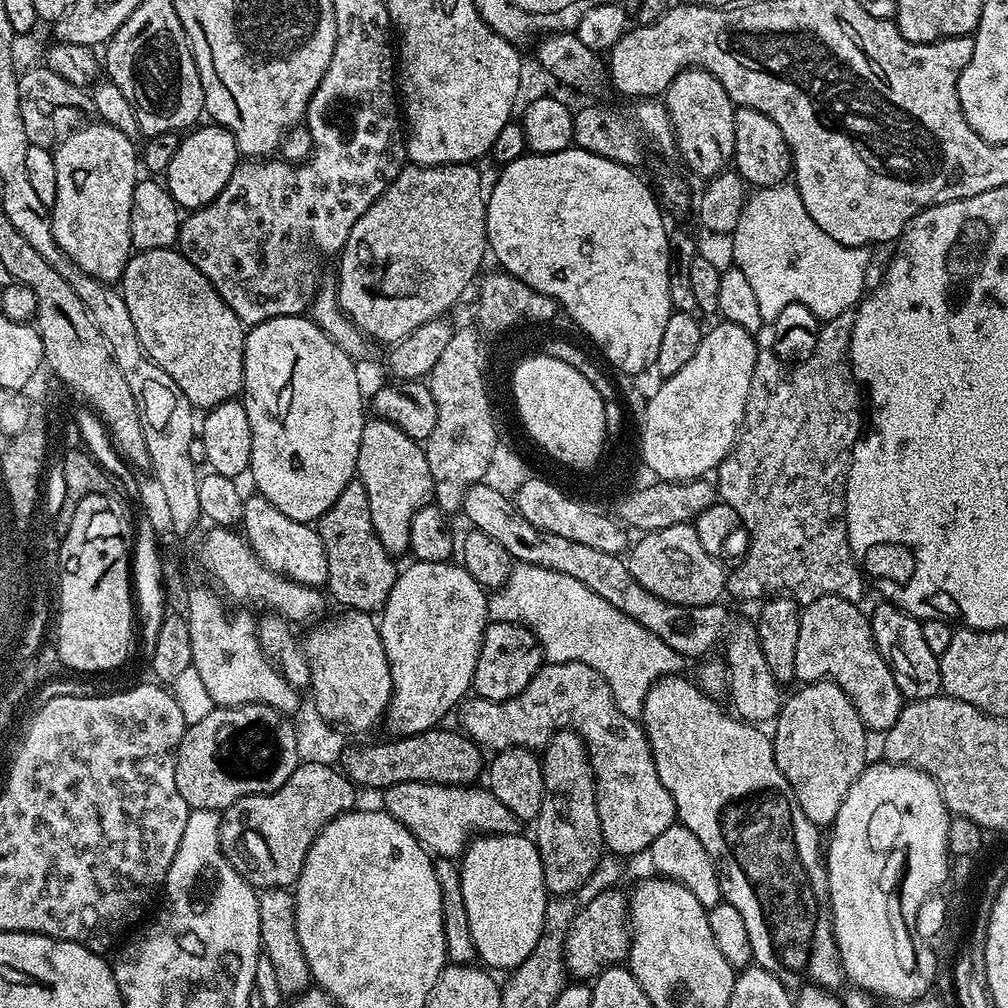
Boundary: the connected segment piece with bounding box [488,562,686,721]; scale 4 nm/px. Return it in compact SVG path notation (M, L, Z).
M517 563L501 588L488 598L488 614L493 621L525 624L535 634L550 664L577 660L602 674L614 694L622 714L639 721L650 686L663 676L679 673L685 657L674 651L634 618L616 609L578 578L534 564Z

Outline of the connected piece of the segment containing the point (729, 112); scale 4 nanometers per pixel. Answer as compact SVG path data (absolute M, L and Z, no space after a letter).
M688 68L670 82L662 97L668 107L672 129L676 135L678 156L696 176L711 178L725 171L733 163L734 114L736 108L726 94L722 82L704 68Z

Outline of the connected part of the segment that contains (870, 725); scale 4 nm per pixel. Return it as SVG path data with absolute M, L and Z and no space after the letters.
M820 596L803 605L798 650L794 650L795 679L800 682L833 680L848 695L854 710L858 710L864 727L883 734L898 722L898 714L906 701L874 642L872 621L860 606L841 596Z

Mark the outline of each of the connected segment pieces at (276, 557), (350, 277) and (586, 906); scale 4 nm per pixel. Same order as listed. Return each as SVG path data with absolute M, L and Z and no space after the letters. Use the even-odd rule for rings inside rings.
M252 494L244 501L242 535L256 557L278 574L311 588L327 585L326 546L322 546L319 531L311 523L289 518L265 496Z
M475 163L406 166L390 182L390 186L372 203L370 210L354 222L350 238L346 238L344 249L338 254L340 269L336 272L334 287L340 306L352 317L357 328L366 326L366 334L375 338L381 345L391 346L402 338L414 334L418 326L431 320L441 319L447 308L452 308L460 300L460 295L481 275L480 267L484 264L484 255L489 255L488 231L486 230L486 184L480 181L480 172ZM371 250L376 256L376 264L382 264L380 273L364 272L362 262ZM378 282L379 289L400 294L396 300L370 298L364 294L364 288ZM380 318L394 320L394 328L380 332L374 328Z
M620 886L605 888L594 898L583 901L582 907L572 920L572 925L568 931L568 940L564 944L564 967L569 977L580 982L588 982L606 969L623 965L627 961L628 951L632 945L630 900L622 889L623 887Z

